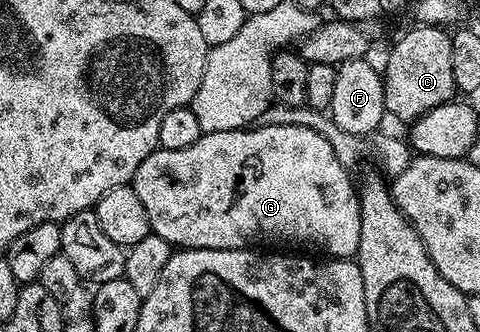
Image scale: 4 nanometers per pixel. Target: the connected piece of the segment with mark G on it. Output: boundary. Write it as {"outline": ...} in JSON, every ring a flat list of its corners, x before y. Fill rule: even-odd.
{"outline":[[297,123,295,125,271,125,266,127,264,125,254,125,248,129,242,129,239,131,220,131,219,133,205,133,202,134,199,141,195,141,195,145,187,145,187,149,171,149,170,151,162,151,160,149,151,152,150,155,145,158,143,165,139,165,139,169,135,169,133,174,132,187,135,189,135,193,139,193,139,201,143,201,143,209,147,209,147,221,149,222,149,230,154,235,163,237,163,241,173,244,177,249,188,249,194,247,195,249,239,249,240,247,249,249,254,245,265,245,261,243,290,243,290,248,301,249,306,243,309,247,322,247,324,254,329,257,336,257,338,259,353,259,359,249,359,233,361,232,361,201,359,198,358,188,355,183,349,180,350,172,346,167,341,164,339,157,335,157,335,149,331,149,331,145,327,141,327,137,323,137,315,129,310,127,301,127]]}

